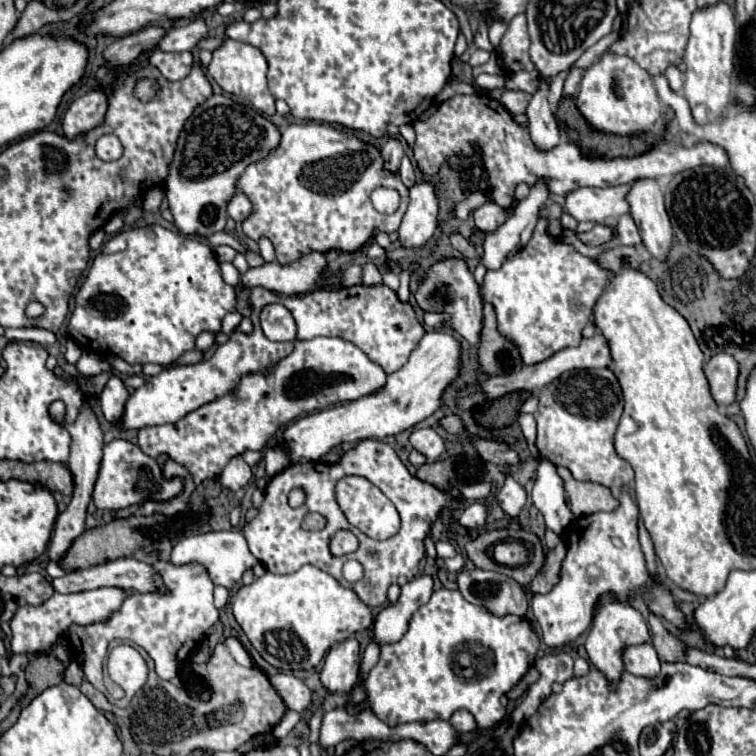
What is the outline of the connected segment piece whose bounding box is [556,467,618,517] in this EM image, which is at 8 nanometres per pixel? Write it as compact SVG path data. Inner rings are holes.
M558 467L556 469L558 475L564 481L568 499L570 499L570 509L574 513L574 517L582 517L582 515L590 515L594 511L612 511L618 501L612 497L612 493L598 485L598 483L584 483L584 481L576 481L570 471L566 471L566 467Z

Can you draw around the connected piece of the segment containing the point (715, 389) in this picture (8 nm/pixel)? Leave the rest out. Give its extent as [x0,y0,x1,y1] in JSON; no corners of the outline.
[704,353,738,405]

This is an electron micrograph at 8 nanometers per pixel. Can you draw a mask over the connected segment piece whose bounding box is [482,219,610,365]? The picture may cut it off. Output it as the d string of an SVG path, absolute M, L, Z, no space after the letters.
M538 219L536 231L530 243L518 251L514 257L506 259L500 269L488 271L482 283L482 301L494 305L498 331L502 337L510 339L518 349L524 365L536 365L546 361L550 355L562 351L564 347L576 347L582 339L582 329L592 315L592 307L608 285L608 271L604 271L594 259L580 255L574 247L564 241L552 239L546 233L548 221Z

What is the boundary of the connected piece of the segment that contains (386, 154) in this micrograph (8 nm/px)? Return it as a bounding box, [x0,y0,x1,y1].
[382,139,404,171]

